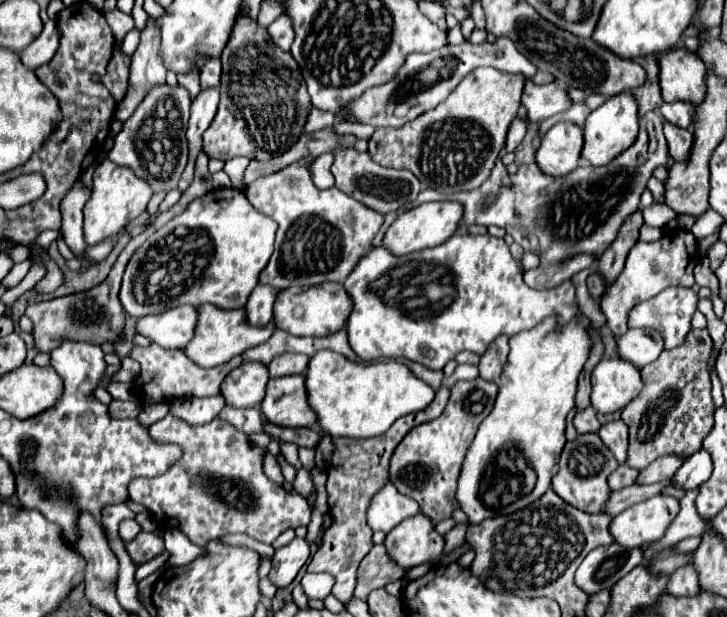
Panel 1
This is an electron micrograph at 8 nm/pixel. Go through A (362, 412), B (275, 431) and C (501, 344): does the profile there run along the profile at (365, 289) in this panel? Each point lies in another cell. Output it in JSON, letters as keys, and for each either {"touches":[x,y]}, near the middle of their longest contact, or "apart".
{"A":{"touches":[382,358]},"B":"apart","C":{"touches":[493,340]}}

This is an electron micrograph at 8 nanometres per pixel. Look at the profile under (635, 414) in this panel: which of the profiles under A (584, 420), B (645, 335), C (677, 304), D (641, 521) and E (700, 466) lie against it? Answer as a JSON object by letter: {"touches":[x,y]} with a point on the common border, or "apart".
{"A":"apart","B":{"touches":[653,360]},"C":{"touches":[681,344]},"D":"apart","E":{"touches":[693,453]}}

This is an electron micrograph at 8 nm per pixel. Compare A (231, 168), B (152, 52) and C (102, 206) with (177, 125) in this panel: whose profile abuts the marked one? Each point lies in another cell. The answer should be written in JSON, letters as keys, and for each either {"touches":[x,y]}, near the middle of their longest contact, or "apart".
{"A":"apart","B":{"touches":[142,101]},"C":{"touches":[131,171]}}

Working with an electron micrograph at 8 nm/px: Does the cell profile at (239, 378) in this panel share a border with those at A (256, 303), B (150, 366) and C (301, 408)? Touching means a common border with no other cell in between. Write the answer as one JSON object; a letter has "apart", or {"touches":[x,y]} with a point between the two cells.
{"A":"apart","B":{"touches":[226,376]},"C":{"touches":[265,392]}}

